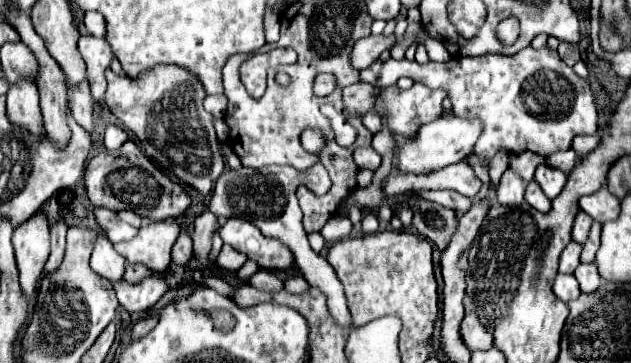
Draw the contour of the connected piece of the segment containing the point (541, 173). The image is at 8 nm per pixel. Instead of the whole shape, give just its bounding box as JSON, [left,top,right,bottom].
[534,164,566,200]

